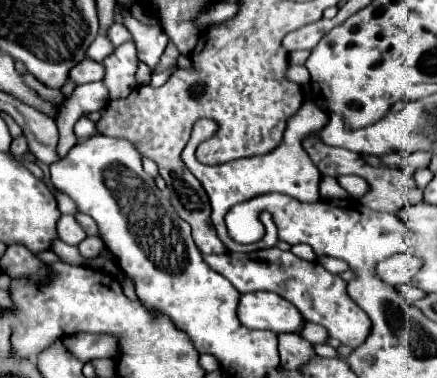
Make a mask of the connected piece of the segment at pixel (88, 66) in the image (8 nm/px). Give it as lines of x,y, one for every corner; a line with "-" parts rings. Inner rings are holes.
84,58
80,64
76,64
70,72
68,72
68,80
74,82
76,86
80,84
86,84
86,82
96,82
96,80
102,80
102,64
100,62
94,62
90,58

